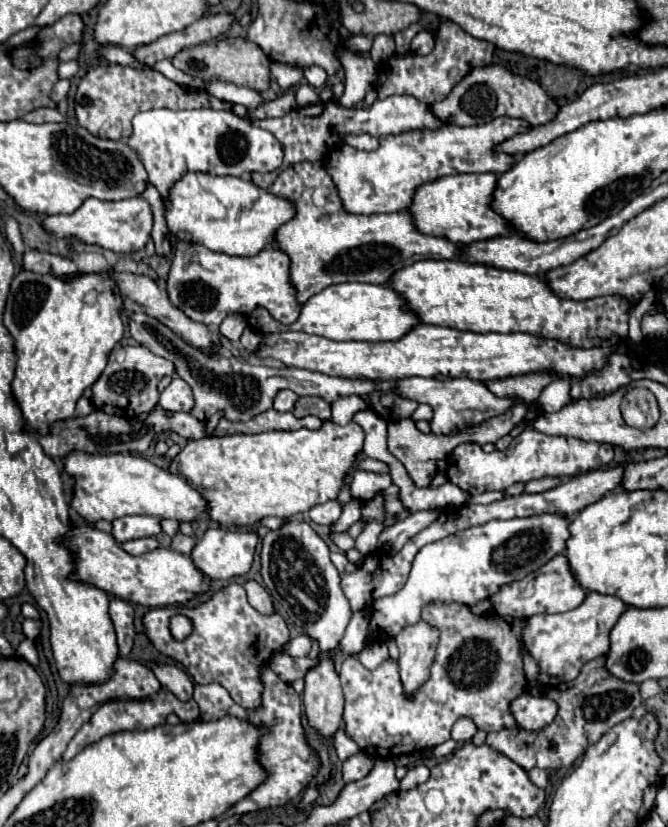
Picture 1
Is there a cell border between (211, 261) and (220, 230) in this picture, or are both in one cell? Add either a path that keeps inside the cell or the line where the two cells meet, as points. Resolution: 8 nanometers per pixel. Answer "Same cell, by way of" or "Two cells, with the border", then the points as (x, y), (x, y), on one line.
Two cells, with the border (177, 240), (200, 243), (200, 245), (208, 246), (208, 249), (212, 251), (227, 253), (228, 255), (249, 257), (255, 254)

